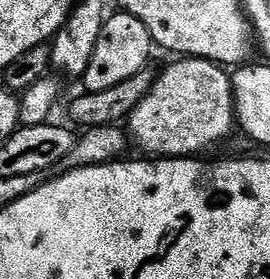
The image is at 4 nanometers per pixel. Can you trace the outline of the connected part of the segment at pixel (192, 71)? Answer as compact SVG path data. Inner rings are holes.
M199 56L178 58L175 61L175 64L163 70L162 76L160 72L144 102L140 102L140 106L136 106L136 110L132 110L128 117L128 132L133 143L135 140L150 158L194 158L206 154L202 152L208 151L213 144L226 139L229 141L236 128L231 73L223 65L215 64L212 60L202 60Z

